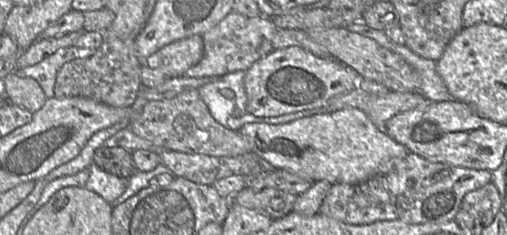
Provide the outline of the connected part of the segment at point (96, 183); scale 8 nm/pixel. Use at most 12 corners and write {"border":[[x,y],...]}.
{"border":[[93,162],[84,187],[114,206],[127,178],[108,173]]}

